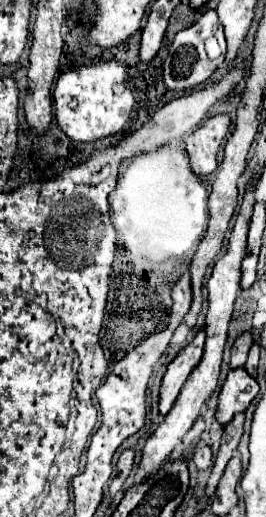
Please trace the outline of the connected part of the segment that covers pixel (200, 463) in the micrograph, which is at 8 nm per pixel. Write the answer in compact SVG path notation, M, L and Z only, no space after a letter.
M194 448L194 458L192 460L194 460L198 470L206 470L206 468L210 468L214 464L210 448Z

